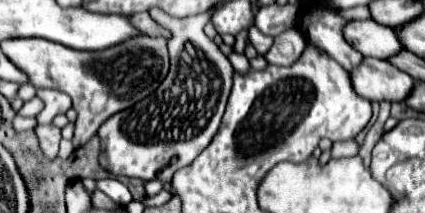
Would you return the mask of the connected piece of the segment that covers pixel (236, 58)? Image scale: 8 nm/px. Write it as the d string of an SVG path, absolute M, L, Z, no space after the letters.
M232 51L228 55L228 59L236 72L239 72L240 74L245 74L245 72L248 72L250 63L244 54L239 54Z

